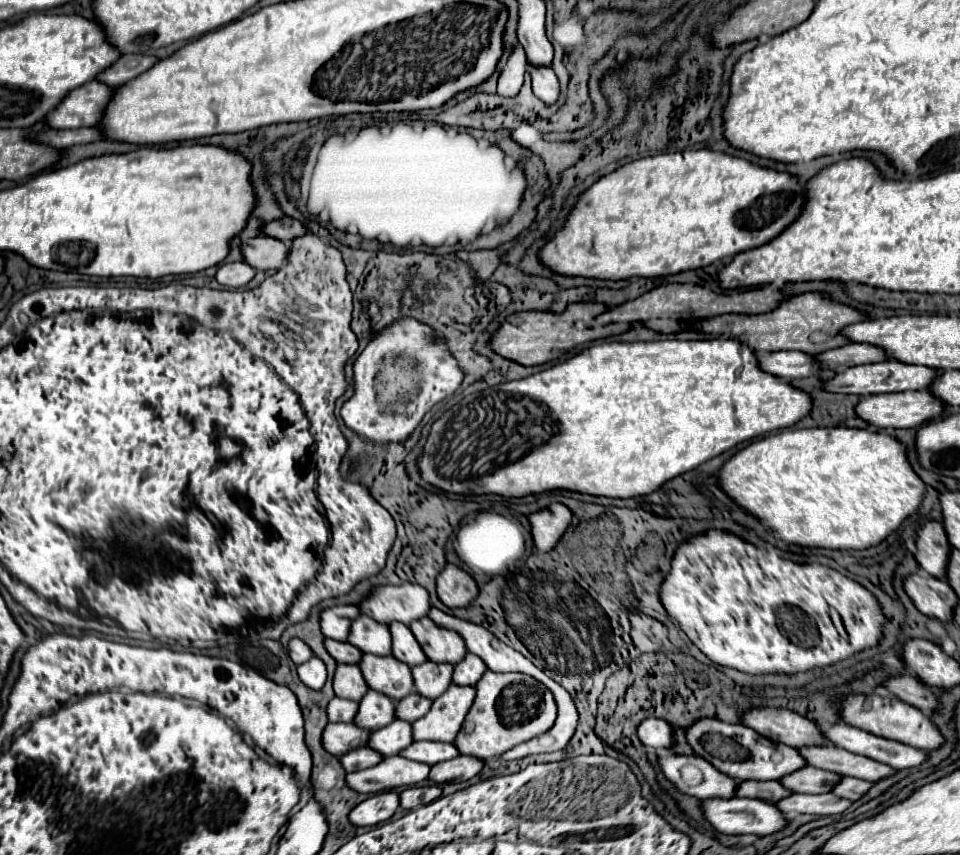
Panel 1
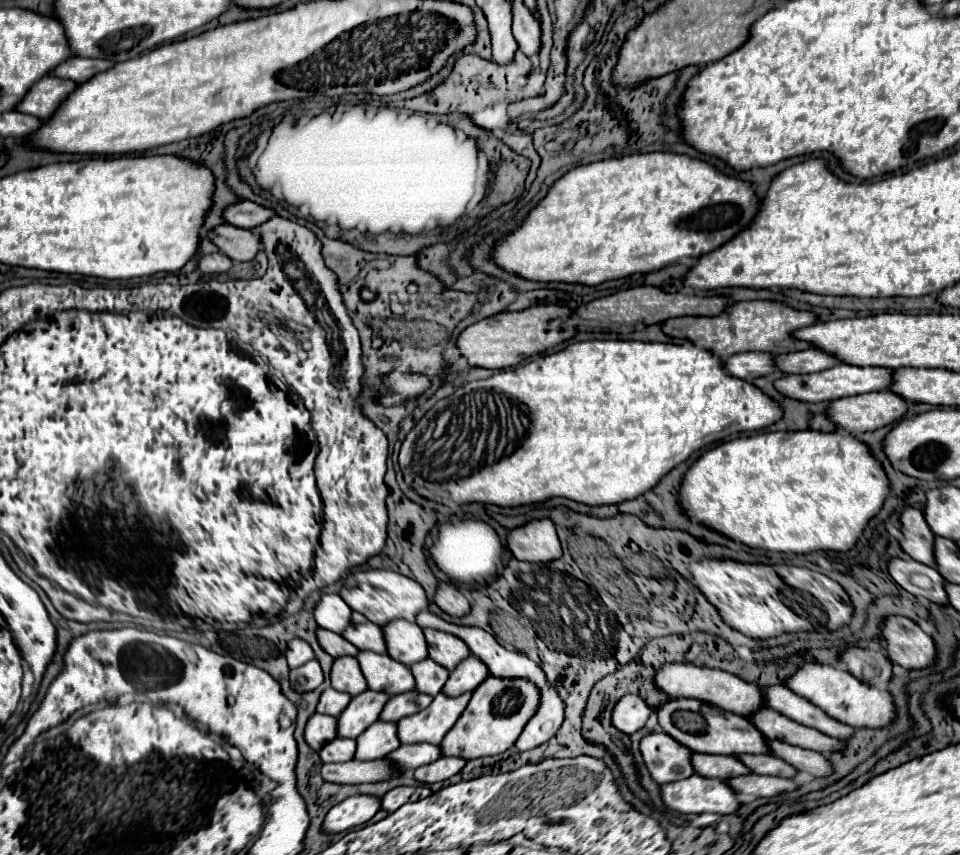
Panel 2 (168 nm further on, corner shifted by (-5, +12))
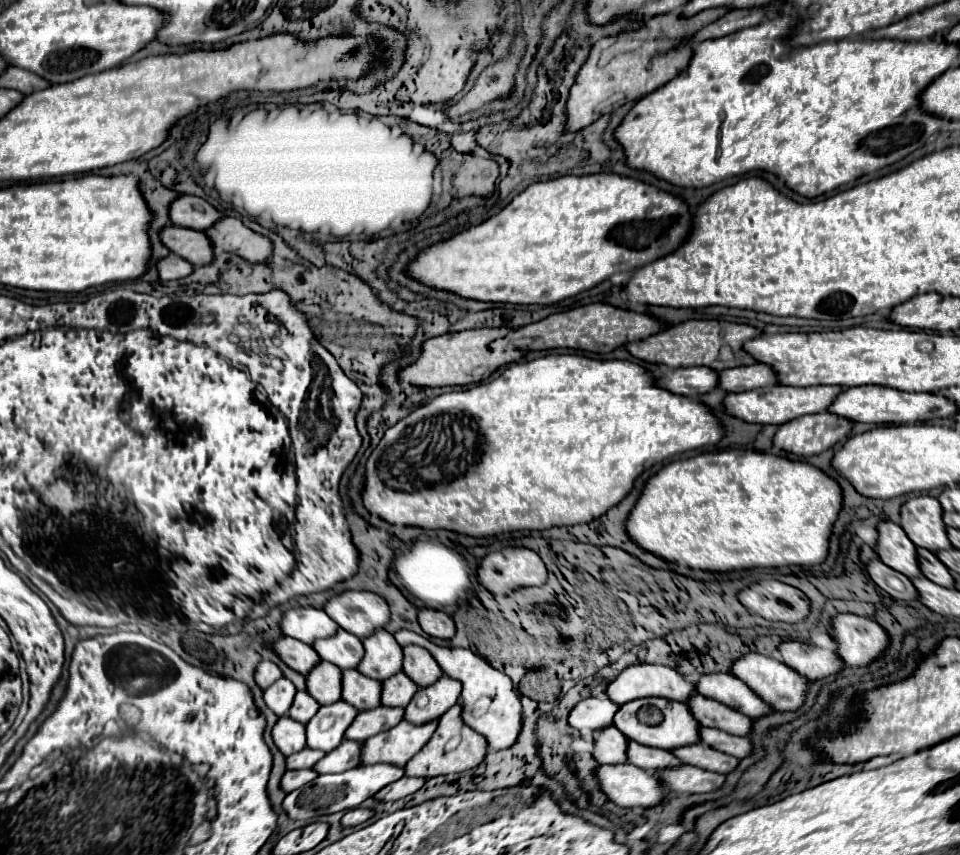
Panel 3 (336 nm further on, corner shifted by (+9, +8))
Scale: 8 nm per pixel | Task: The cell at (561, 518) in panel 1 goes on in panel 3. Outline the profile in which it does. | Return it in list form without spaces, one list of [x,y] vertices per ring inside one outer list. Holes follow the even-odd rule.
[[[502,548],[482,558],[478,582],[490,594],[506,596],[526,586],[542,586],[546,582],[546,566],[532,550]]]

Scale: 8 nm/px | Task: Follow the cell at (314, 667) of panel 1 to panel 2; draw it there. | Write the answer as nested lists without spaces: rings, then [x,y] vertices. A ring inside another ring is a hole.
[[[314,658],[312,662],[306,662],[304,666],[298,666],[296,670],[290,670],[290,680],[292,680],[292,686],[298,692],[316,690],[324,682],[320,662],[316,662],[316,658]]]

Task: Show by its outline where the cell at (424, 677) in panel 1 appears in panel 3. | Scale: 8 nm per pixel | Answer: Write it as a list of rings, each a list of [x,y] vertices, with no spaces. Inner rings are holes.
[[[398,672],[382,682],[382,706],[406,706],[416,690],[418,686],[404,672]]]

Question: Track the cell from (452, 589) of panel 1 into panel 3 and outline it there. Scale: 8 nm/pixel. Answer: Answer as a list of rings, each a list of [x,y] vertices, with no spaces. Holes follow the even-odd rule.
[[[422,608],[418,612],[418,622],[420,622],[422,630],[432,638],[448,640],[454,636],[454,630],[456,630],[450,616],[446,616],[444,612],[438,612],[438,610],[430,610],[430,608]]]

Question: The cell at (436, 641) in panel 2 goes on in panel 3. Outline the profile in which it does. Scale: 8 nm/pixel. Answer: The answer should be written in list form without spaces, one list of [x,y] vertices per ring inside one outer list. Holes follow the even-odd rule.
[[[406,646],[402,652],[404,652],[402,670],[420,688],[434,684],[442,676],[442,670],[438,668],[436,660],[430,656],[430,652],[422,650],[420,646]]]

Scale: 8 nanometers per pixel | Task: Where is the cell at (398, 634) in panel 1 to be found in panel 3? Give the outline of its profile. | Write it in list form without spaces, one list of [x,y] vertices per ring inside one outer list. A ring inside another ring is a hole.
[[[380,628],[374,634],[362,638],[362,646],[364,658],[356,668],[358,672],[382,682],[402,670],[402,648],[390,632]]]

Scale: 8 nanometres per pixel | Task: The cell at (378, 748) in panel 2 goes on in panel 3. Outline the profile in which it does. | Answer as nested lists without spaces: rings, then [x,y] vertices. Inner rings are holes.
[[[348,740],[342,742],[342,746],[334,748],[330,754],[326,754],[326,758],[318,760],[318,766],[314,766],[314,772],[336,774],[336,772],[344,772],[358,766],[360,748],[362,748],[360,742],[348,742]]]

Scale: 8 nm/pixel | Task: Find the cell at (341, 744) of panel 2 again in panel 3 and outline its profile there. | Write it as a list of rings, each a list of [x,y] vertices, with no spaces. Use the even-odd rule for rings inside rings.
[[[304,748],[292,756],[286,758],[286,770],[300,770],[300,768],[312,768],[324,754],[320,750]]]

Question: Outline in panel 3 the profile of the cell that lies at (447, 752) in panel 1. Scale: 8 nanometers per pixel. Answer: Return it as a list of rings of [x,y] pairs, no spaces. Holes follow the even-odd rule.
[[[374,764],[374,766],[358,766],[354,770],[346,770],[342,774],[324,774],[314,778],[314,782],[308,782],[306,786],[288,792],[282,800],[282,808],[292,820],[310,820],[334,812],[342,812],[348,808],[360,806],[366,798],[372,798],[378,790],[392,784],[394,780],[400,780],[404,776],[404,768],[392,766],[392,764]]]

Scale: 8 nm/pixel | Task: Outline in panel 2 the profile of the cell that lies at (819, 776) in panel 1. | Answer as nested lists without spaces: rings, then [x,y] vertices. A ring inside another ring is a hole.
[[[742,754],[736,758],[740,758],[756,774],[780,776],[780,778],[794,778],[798,774],[798,770],[794,766],[788,766],[788,762],[784,762],[782,758],[774,758],[774,756],[766,756],[766,754],[762,754],[762,756]]]

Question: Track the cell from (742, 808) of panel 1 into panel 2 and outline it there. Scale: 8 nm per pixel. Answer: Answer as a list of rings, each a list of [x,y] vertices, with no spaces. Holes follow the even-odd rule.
[[[690,776],[680,782],[670,782],[662,786],[664,804],[672,810],[684,814],[736,814],[742,808],[742,802],[736,798],[736,792],[716,778]]]

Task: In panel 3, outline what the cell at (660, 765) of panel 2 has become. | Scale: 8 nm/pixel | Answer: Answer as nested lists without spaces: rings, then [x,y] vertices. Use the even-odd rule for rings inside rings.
[[[614,726],[598,730],[594,736],[592,758],[598,764],[624,764],[626,762],[626,736],[620,734]]]

